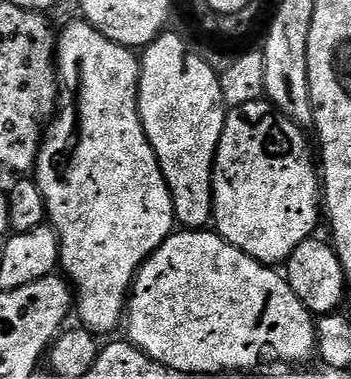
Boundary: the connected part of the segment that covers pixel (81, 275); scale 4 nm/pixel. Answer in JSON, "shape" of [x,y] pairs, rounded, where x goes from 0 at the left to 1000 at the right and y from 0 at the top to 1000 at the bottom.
{"shape":[[[219,50],[205,55],[179,84],[174,77],[160,95],[165,280],[151,317],[142,319],[123,356],[120,391],[108,398],[103,472],[108,499],[120,504],[120,520],[131,536],[131,580],[140,583],[165,623],[174,715],[217,773],[217,834],[234,842],[225,844],[231,863],[271,881],[288,881],[288,876],[313,876],[333,855],[339,863],[350,852],[365,773],[382,747],[385,728],[393,726],[393,710],[499,609],[501,583],[496,578],[496,546],[490,544],[490,512],[467,480],[450,420],[410,354],[410,332],[393,298],[396,150],[373,129],[356,127],[350,116],[319,111],[293,84],[276,84],[262,63],[245,61],[242,50]]]}

